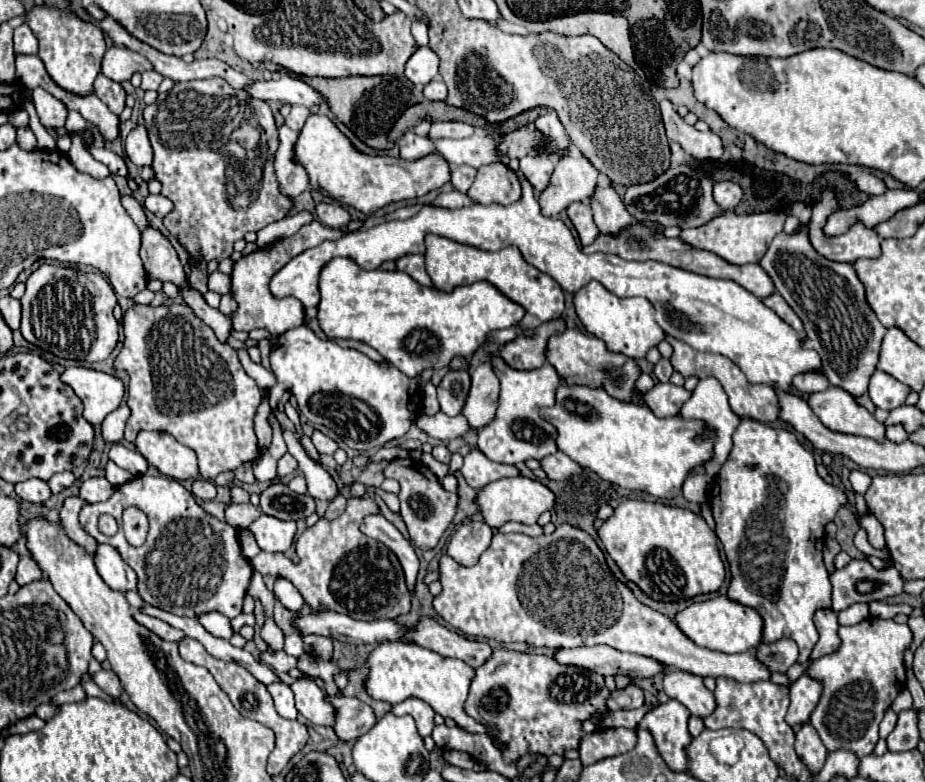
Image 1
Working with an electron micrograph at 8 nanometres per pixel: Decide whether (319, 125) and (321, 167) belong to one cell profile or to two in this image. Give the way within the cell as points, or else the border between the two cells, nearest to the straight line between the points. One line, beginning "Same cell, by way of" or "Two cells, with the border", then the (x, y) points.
Same cell, by way of (319, 158)

